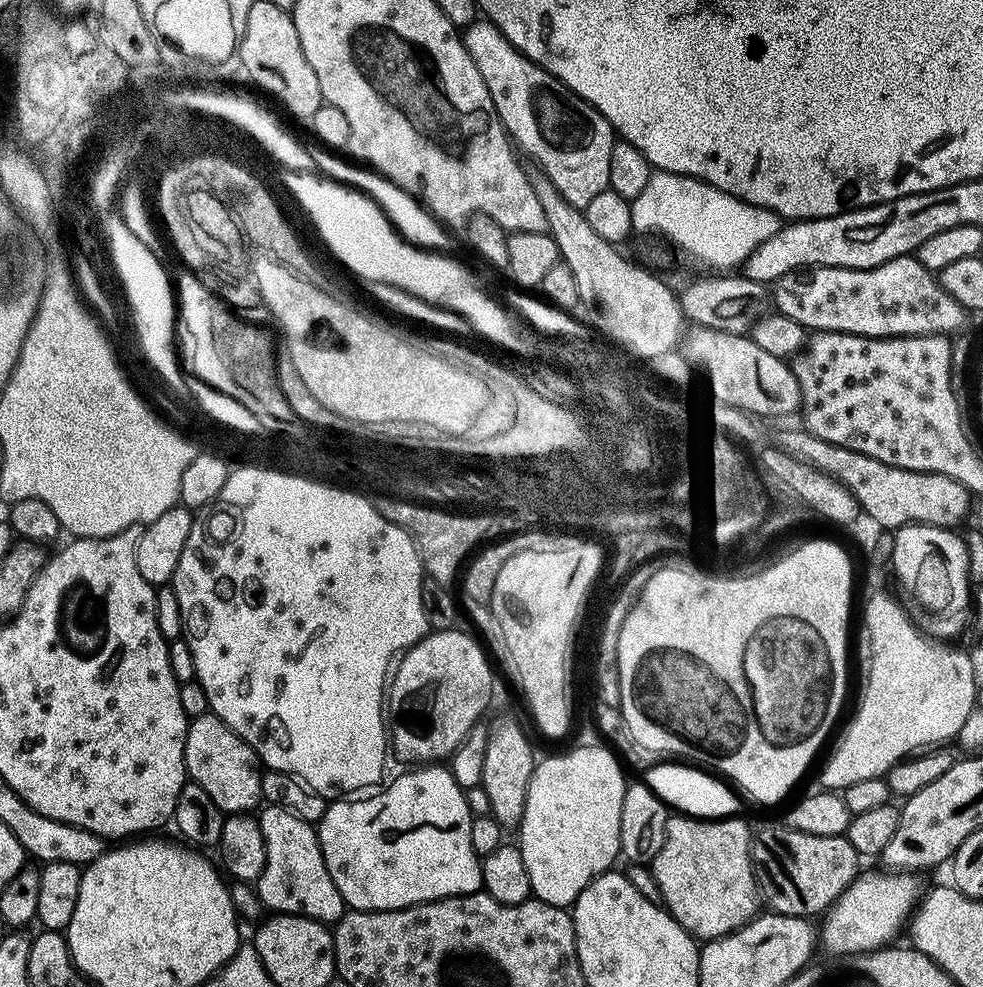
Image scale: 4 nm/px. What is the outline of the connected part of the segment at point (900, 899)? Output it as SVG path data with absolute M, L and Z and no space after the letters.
M879 870L880 872L861 871L856 881L844 891L832 904L827 912L823 913L818 924L818 944L821 949L828 951L832 958L841 956L858 956L861 952L876 952L880 948L887 948L900 931L905 931L910 917L921 899L919 875L899 870Z

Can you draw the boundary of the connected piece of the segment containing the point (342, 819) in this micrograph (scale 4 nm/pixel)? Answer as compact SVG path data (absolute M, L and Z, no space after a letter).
M432 762L427 766L416 766L413 772L404 772L400 777L397 778L393 784L385 783L383 787L379 790L381 792L373 791L371 794L373 796L368 796L365 800L356 800L360 798L336 798L331 801L328 805L328 809L324 811L324 816L321 820L318 821L318 835L320 838L320 849L322 850L322 858L326 862L326 870L330 870L330 878L334 878L334 886L338 886L338 890L342 894L342 898L344 899L345 905L349 909L358 911L358 912L385 912L386 910L390 910L391 908L408 908L411 904L427 904L429 900L440 900L444 896L465 896L466 894L470 894L471 892L479 892L481 891L482 885L484 883L484 879L482 878L482 874L480 873L480 866L482 863L481 857L477 856L476 851L474 850L474 845L470 843L470 826L472 825L472 811L470 810L470 806L466 802L466 798L464 797L465 789L460 788L458 786L458 782L454 778L454 774L452 773L451 767L445 766L440 762Z

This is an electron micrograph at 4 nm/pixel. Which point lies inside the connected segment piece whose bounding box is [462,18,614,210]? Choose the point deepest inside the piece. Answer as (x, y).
(571, 140)

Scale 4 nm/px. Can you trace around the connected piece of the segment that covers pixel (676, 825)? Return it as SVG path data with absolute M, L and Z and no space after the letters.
M683 814L669 815L666 822L666 838L662 850L652 859L650 865L658 882L660 900L686 931L697 941L716 940L731 932L736 932L744 924L749 924L758 915L758 889L756 869L752 866L753 829L741 818L697 818Z

